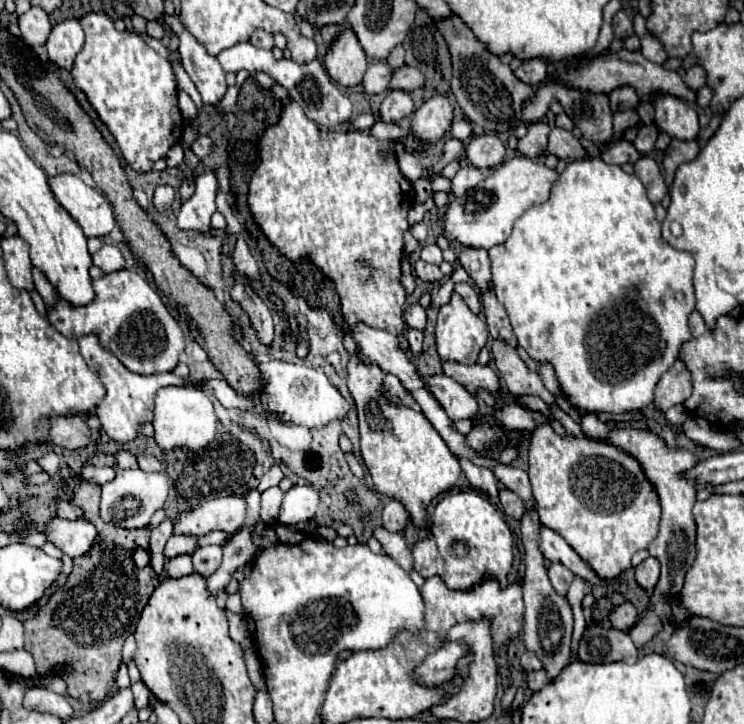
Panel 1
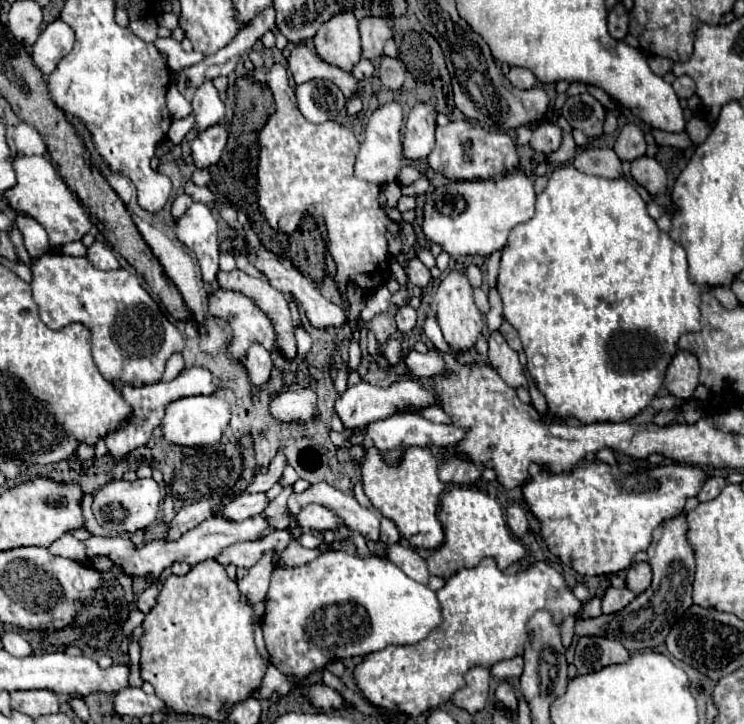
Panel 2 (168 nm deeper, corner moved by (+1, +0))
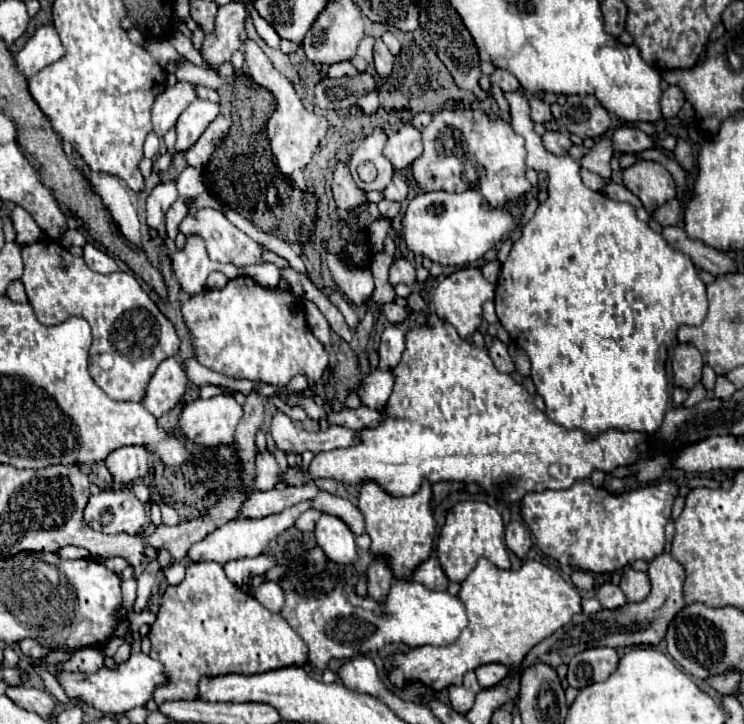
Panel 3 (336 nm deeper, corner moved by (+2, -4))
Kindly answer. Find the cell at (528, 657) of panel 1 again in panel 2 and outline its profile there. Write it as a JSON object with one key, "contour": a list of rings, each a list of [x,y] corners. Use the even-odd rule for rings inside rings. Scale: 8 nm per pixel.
{"contour":[[[515,656],[511,660],[503,660],[497,662],[495,666],[491,666],[491,674],[499,680],[509,680],[509,678],[517,678],[523,672],[523,658]]]}

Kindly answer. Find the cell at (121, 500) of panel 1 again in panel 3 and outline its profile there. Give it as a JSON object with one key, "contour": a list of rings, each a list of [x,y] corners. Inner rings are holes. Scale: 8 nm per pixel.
{"contour":[[[110,490],[90,496],[84,508],[84,522],[92,530],[106,534],[136,534],[148,522],[148,512],[132,490]]]}

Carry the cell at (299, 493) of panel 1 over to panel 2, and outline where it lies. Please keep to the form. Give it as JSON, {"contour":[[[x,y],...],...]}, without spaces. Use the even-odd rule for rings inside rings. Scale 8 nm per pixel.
{"contour":[[[309,504],[301,508],[299,514],[295,514],[295,520],[299,522],[301,528],[325,532],[325,530],[337,530],[339,528],[339,518],[325,506],[321,504]]]}

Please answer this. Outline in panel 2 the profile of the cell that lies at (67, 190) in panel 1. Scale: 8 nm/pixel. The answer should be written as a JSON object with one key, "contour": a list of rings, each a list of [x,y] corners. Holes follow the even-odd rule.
{"contour":[[[45,156],[15,158],[15,172],[17,172],[17,186],[15,190],[9,190],[5,198],[11,206],[15,206],[15,210],[31,214],[47,230],[51,246],[77,242],[93,228],[89,212],[81,204],[79,196],[61,178],[51,160],[47,160]]]}

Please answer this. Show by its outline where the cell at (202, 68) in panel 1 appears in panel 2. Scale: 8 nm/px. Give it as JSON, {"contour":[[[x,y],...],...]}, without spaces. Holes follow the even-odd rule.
{"contour":[[[205,80],[195,90],[195,98],[191,104],[193,104],[193,114],[197,118],[197,130],[205,130],[205,128],[217,124],[225,116],[225,106],[219,100],[213,80]]]}

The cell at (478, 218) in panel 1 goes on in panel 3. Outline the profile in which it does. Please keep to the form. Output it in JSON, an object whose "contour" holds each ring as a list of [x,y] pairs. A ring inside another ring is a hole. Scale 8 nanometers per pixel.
{"contour":[[[476,190],[462,194],[424,192],[410,200],[402,218],[402,234],[408,250],[430,258],[440,266],[466,266],[482,258],[492,246],[504,240],[514,228],[514,218],[508,210],[484,210],[482,196]]]}

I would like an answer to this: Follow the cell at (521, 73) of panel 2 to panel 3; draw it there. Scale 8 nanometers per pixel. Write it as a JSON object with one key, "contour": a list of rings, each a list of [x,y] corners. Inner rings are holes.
{"contour":[[[494,68],[494,72],[490,74],[490,80],[492,80],[492,84],[500,86],[504,92],[508,92],[508,90],[520,90],[520,84],[518,84],[516,76],[514,76],[514,74],[510,74],[508,70]]]}

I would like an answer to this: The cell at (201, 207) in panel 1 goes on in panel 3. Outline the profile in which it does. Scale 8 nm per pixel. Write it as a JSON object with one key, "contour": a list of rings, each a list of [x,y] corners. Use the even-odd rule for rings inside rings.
{"contour":[[[186,238],[184,250],[172,254],[172,268],[182,292],[194,296],[204,290],[206,278],[212,270],[221,271],[230,280],[241,275],[241,269],[232,263],[214,263],[208,254],[202,238]]]}

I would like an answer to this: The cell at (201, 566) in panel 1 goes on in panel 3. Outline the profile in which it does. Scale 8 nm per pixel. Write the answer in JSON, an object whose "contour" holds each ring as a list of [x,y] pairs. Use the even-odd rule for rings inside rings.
{"contour":[[[308,508],[308,510],[296,520],[296,528],[300,528],[302,532],[310,532],[310,530],[314,530],[316,520],[318,520],[320,516],[322,516],[320,510],[316,510],[316,508]]]}

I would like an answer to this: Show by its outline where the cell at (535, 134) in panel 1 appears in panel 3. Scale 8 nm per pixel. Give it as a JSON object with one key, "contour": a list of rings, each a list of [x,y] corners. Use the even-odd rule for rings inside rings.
{"contour":[[[546,132],[542,136],[542,142],[546,146],[546,150],[550,150],[556,156],[568,154],[568,150],[572,148],[572,140],[570,134],[562,134],[562,132]]]}

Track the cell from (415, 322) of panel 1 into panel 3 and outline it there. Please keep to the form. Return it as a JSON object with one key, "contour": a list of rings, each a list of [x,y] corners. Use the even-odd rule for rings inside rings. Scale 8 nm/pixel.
{"contour":[[[388,302],[384,304],[384,316],[392,322],[392,324],[398,324],[398,322],[404,322],[404,318],[408,316],[406,310],[402,306],[398,306],[396,302]]]}

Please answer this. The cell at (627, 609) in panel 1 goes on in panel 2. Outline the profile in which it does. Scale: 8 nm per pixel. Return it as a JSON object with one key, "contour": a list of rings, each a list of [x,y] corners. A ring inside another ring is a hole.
{"contour":[[[609,588],[603,596],[603,614],[615,614],[619,610],[623,610],[627,604],[631,604],[635,600],[635,594],[629,588]]]}

